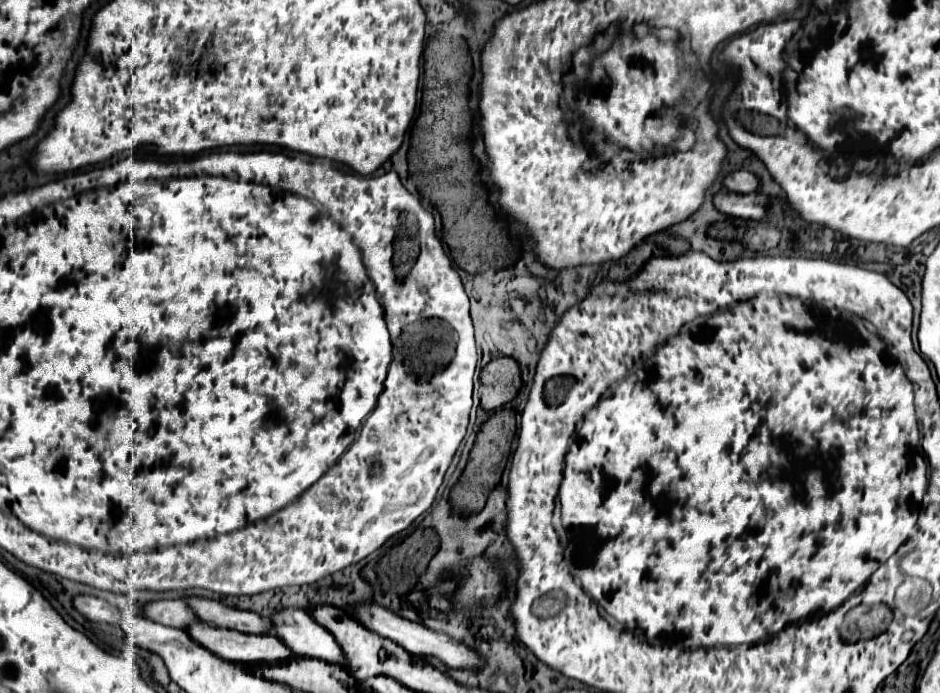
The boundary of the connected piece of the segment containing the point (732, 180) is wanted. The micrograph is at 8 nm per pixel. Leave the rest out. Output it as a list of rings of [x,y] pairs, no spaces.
[[[732,171],[724,177],[724,187],[730,189],[730,191],[736,191],[736,193],[752,193],[752,191],[758,191],[758,179],[750,173],[750,171]]]

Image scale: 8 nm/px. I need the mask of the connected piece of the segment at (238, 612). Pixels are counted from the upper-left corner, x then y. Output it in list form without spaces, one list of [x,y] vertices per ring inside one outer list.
[[[192,597],[186,603],[190,603],[192,609],[196,609],[196,615],[202,617],[204,623],[214,627],[234,629],[240,633],[256,633],[256,635],[270,633],[272,629],[270,617],[260,617],[258,613],[252,613],[252,611],[226,607],[224,603],[202,599],[202,597]]]

